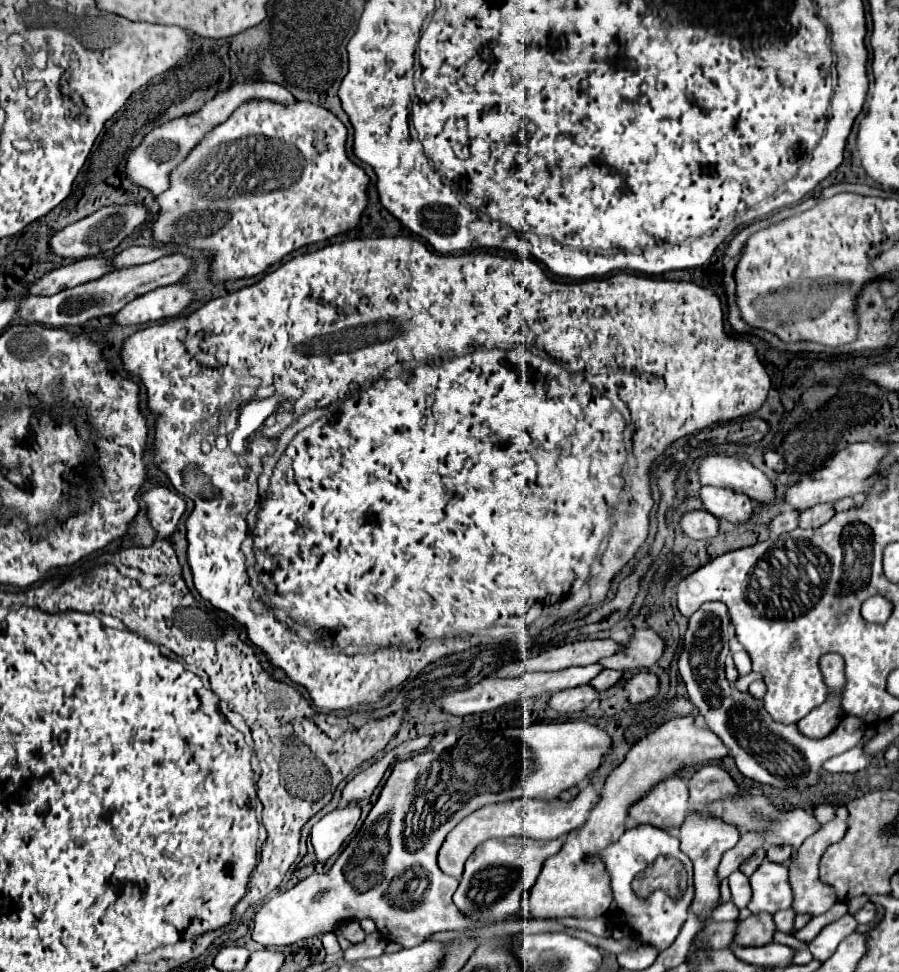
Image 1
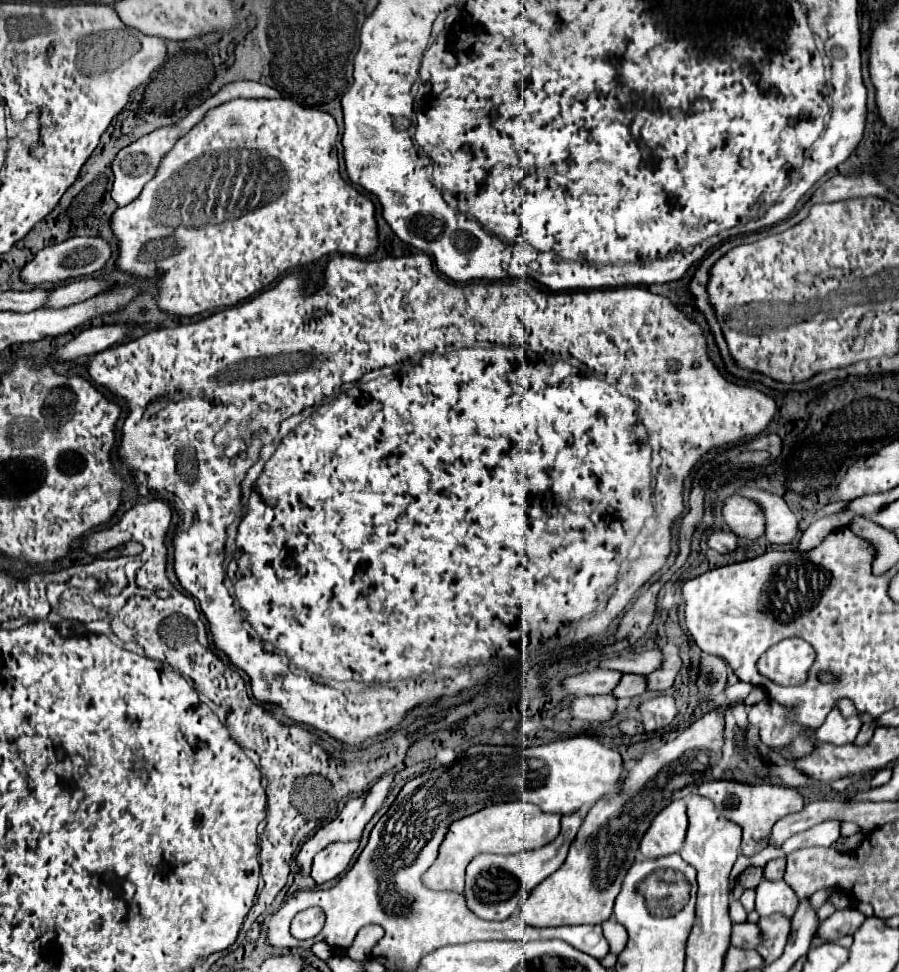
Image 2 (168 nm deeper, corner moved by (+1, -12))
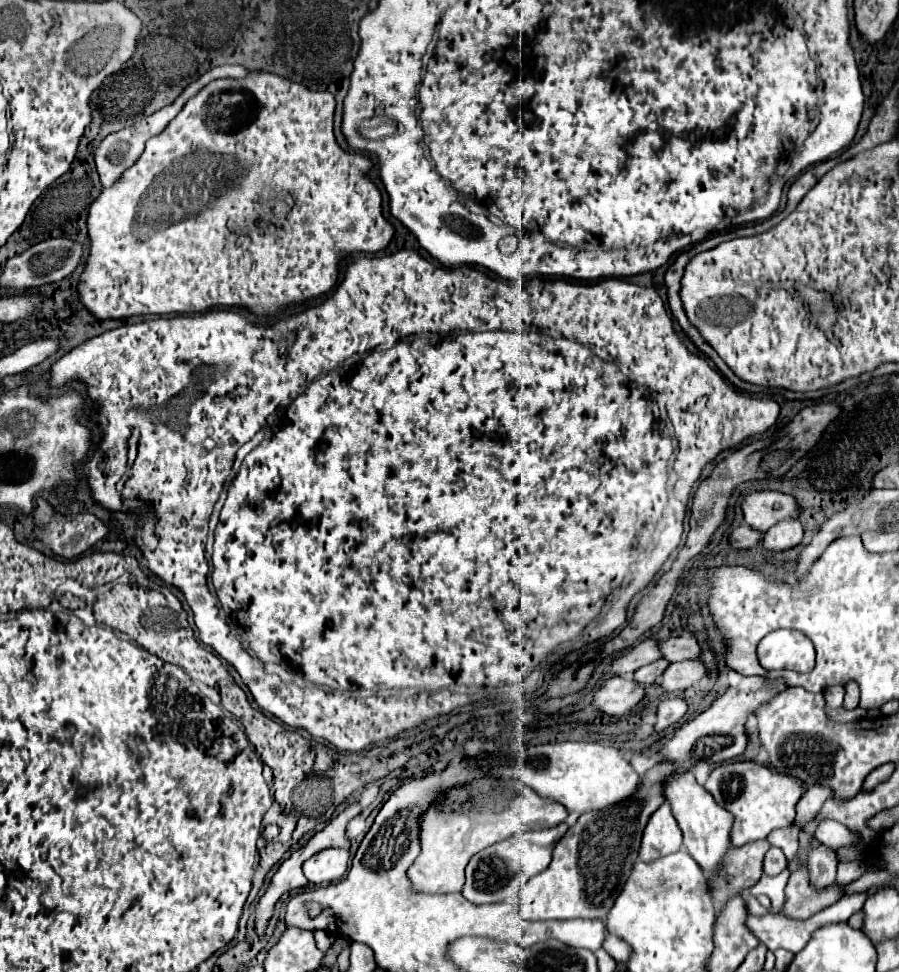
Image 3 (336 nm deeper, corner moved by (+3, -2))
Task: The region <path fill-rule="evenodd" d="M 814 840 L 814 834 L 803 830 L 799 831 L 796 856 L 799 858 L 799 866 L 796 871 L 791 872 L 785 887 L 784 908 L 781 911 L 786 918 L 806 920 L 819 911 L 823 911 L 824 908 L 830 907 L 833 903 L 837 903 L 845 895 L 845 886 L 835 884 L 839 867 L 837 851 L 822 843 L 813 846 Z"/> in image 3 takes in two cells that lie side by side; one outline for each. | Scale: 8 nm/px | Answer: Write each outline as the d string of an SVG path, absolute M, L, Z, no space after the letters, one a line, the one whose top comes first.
M799 831L796 856L799 858L799 866L796 871L791 872L785 887L784 908L781 911L786 918L806 920L833 903L837 903L845 895L843 885L833 884L822 889L811 885L808 858L814 840L814 834Z
M817 843L809 852L811 885L822 889L835 884L839 860L833 847Z

